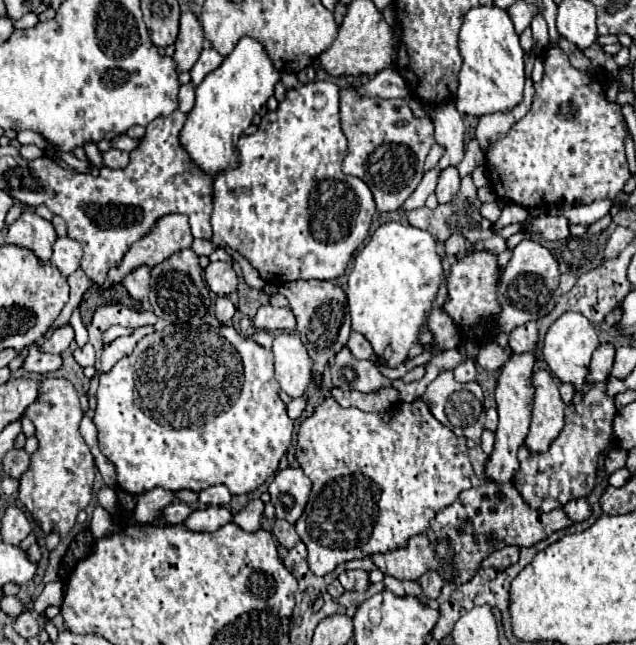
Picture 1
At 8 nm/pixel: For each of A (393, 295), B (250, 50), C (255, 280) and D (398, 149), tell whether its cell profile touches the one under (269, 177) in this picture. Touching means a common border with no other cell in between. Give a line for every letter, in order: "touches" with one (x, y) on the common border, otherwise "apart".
A: touches (360, 248)
B: touches (238, 160)
C: touches (249, 262)
D: touches (347, 153)

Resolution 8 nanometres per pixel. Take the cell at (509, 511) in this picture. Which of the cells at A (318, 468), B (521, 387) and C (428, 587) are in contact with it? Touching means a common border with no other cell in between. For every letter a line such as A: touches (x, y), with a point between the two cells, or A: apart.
A: touches (428, 526)
B: touches (499, 483)
C: touches (435, 572)

